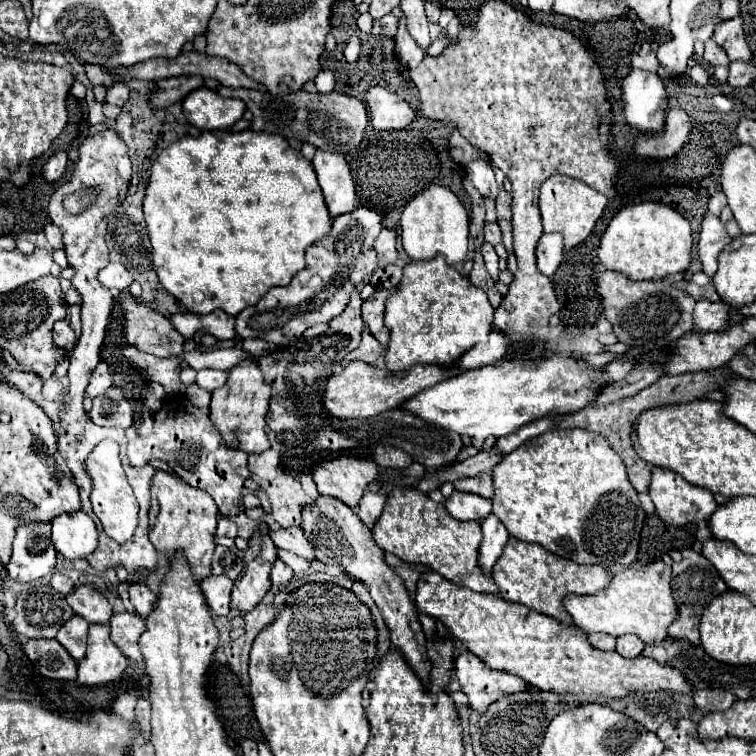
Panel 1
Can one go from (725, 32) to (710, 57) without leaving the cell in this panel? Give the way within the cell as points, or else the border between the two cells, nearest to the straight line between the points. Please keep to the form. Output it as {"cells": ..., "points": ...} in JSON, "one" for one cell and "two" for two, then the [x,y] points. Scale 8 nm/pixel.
{"cells":"two","points":[[712,39],[719,46],[721,46],[723,50],[725,50],[730,61]]}

